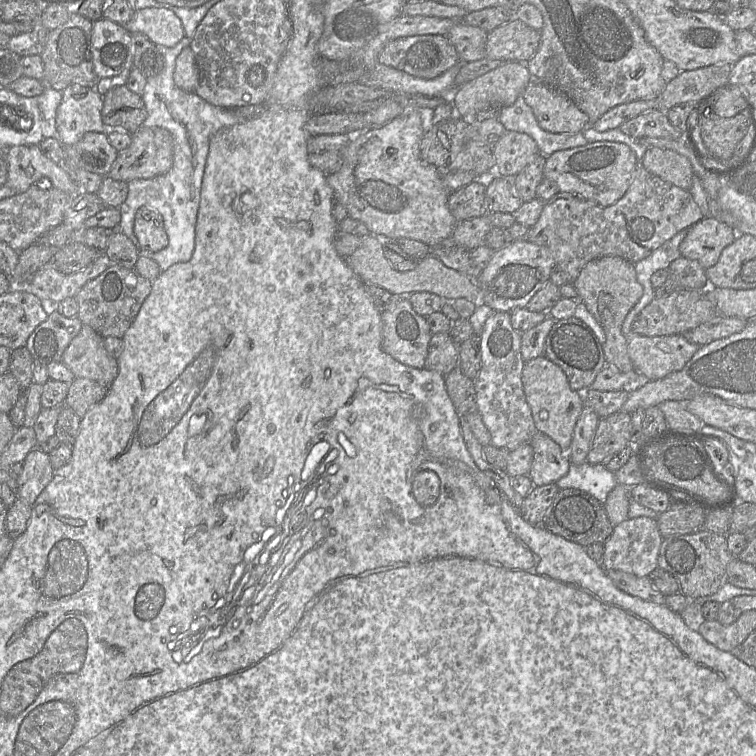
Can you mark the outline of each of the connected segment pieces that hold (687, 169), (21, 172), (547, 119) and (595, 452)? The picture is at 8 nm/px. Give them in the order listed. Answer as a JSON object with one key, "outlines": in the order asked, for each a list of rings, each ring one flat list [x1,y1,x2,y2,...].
{"outlines":[[[647,146,640,161,648,172,677,187,690,190,694,171,689,159,674,150]],[[36,145,11,146,2,152,7,162,6,186,16,194,25,192,41,178,48,178,54,188,73,196,80,190,69,169,47,158]],[[532,81,522,93,539,126,548,132,577,134,590,125,589,117,559,90]],[[618,411,599,419,587,463,601,464,606,458,622,451,631,438,631,413]]]}

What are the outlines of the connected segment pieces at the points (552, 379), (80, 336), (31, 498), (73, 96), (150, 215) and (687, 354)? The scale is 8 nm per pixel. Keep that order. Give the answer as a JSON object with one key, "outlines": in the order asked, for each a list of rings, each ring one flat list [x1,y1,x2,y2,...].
{"outlines":[[[544,356,525,363,521,379,536,429,557,443,563,452,567,452,584,407,583,392,572,390,563,370]],[[83,325,63,353,61,362,74,374,75,378,88,378,110,387,118,375,118,361,111,356,104,345,104,338,90,326]],[[36,448,23,461,23,469,17,478,19,499,31,505,52,480,54,469,50,455]],[[69,85,57,109,57,138,67,148,87,132,106,132,102,121,103,96,95,88]],[[140,207,135,215,134,233,140,252,158,252,168,245,162,216,149,207]],[[683,335,628,337,627,351,634,370,650,380,681,370,700,346]]]}

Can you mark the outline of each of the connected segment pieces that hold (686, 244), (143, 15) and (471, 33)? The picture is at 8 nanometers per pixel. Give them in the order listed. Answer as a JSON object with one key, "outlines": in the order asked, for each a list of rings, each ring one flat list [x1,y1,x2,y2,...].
{"outlines":[[[706,215,688,229,679,250,685,258,699,262,704,269,719,261,722,251,734,242,738,233,714,215]],[[165,8,135,9,129,22,123,26,129,33,142,33,155,45,176,46,185,36,182,21,174,12]],[[456,21,446,35,454,45,462,63,470,63,486,57,487,36,488,32,466,25,463,21]]]}

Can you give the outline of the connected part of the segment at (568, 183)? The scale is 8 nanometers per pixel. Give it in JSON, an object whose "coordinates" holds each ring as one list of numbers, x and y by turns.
{"coordinates":[[598,141,587,143,584,146,559,150,546,157,544,178,553,181,559,192,572,194,575,198,592,202,602,207,615,204,627,192,634,173,638,167,635,153,624,143,611,141]]}

